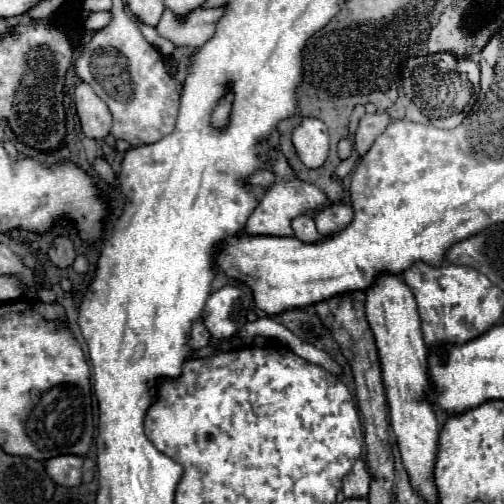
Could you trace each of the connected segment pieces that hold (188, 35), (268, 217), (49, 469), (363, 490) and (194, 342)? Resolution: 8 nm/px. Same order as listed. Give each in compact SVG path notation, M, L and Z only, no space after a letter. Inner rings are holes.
M164 9L156 31L174 45L188 45L198 49L214 35L214 25L220 15L222 9L194 9L184 17L178 17L174 11Z
M272 151L272 159L274 159L274 173L276 173L276 183L268 189L268 193L260 199L260 205L258 209L254 209L254 213L248 217L248 223L246 223L246 233L248 235L272 235L272 237L288 237L288 235L294 235L292 227L290 227L290 221L302 213L312 213L312 211L318 211L322 209L328 199L326 195L316 187L316 185L310 185L310 183L304 183L300 181L294 171L290 169L286 157L282 157L280 151Z
M58 455L58 457L50 457L44 461L46 473L50 475L50 479L58 485L66 485L66 487L74 487L80 485L82 481L82 457L80 455Z
M358 459L342 481L342 493L346 497L368 497L368 489L370 489L370 473L366 469L366 463Z
M196 321L196 323L192 325L190 345L192 345L194 349L202 349L202 347L206 347L208 343L210 343L210 331L208 331L208 337L206 337L206 327L204 327L204 323L202 323L202 321Z

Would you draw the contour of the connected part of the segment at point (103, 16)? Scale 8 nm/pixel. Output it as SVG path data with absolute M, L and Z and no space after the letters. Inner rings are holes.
M98 11L98 13L92 13L86 21L84 21L84 27L88 31L98 31L102 27L106 27L110 23L110 11Z

